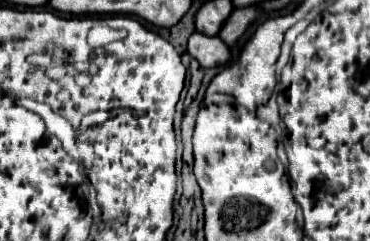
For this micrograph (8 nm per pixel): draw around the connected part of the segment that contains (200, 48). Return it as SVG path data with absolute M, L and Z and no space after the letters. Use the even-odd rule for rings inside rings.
M193 32L189 42L187 42L187 52L203 66L203 68L213 68L213 66L223 66L231 60L229 48L221 42L217 36L205 36L199 32Z

